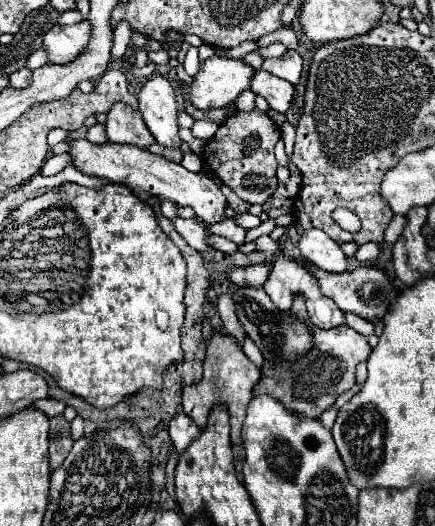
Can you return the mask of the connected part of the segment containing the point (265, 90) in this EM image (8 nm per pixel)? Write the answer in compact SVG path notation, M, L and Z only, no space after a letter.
M256 71L254 75L254 83L252 83L252 91L256 95L262 95L270 107L278 113L286 113L292 105L294 99L294 85L286 83L284 79L278 79L266 71Z

